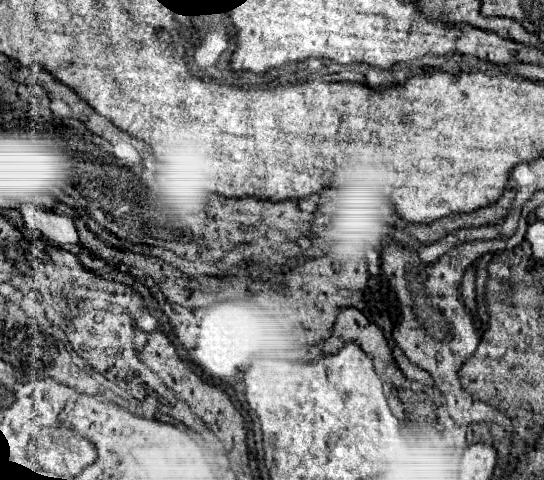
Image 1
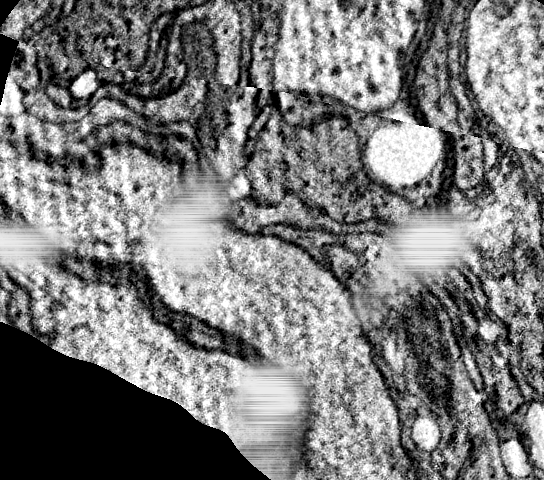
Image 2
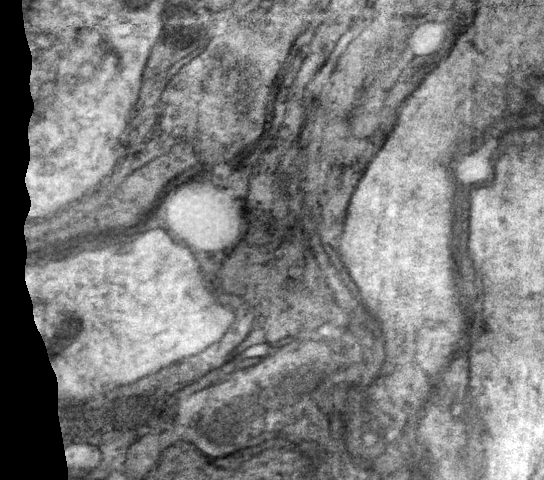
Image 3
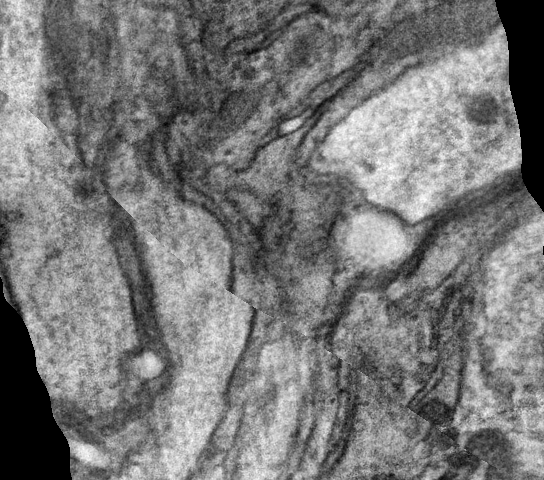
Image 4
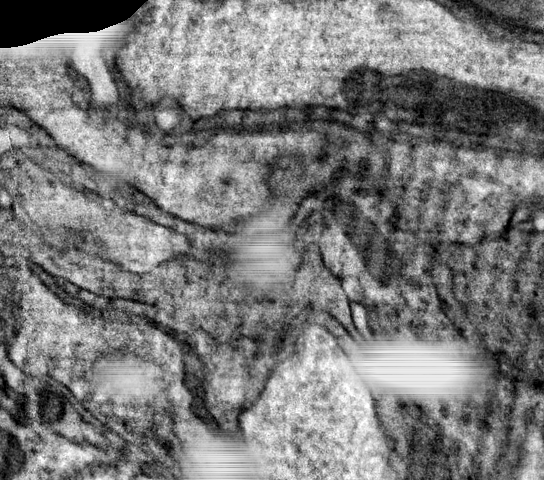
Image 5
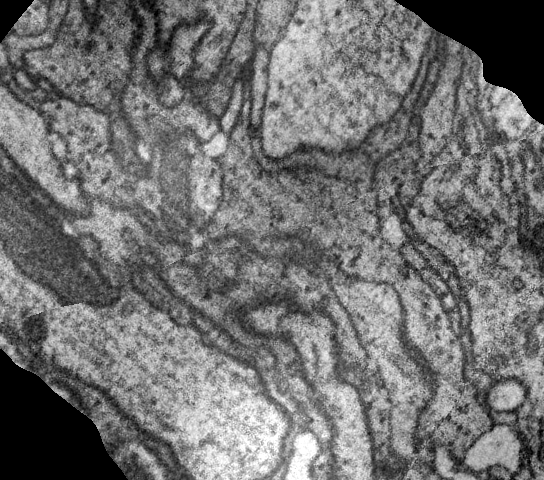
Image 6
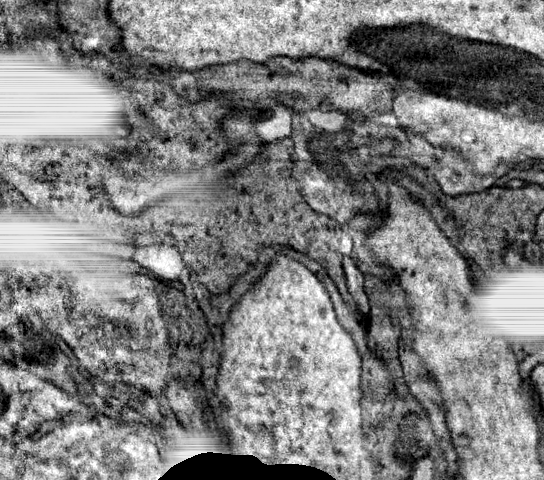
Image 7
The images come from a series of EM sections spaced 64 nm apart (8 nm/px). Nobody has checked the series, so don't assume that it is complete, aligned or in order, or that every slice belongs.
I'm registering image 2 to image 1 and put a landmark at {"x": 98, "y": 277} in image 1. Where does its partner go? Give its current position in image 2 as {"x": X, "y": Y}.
{"x": 482, "y": 274}

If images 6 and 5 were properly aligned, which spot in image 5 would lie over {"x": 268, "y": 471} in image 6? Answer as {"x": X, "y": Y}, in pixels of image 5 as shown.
{"x": 117, "y": 51}

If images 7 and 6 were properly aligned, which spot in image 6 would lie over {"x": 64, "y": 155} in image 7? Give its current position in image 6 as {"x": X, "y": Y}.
{"x": 405, "y": 375}

